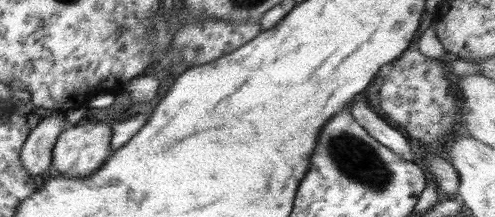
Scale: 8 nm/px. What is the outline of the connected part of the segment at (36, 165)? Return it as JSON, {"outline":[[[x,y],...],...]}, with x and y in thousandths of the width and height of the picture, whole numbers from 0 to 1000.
{"outline":[[[105,507],[101,530],[61,599],[42,687],[42,742],[63,816],[93,816],[103,760],[105,691],[117,627],[139,581],[129,507]]]}

